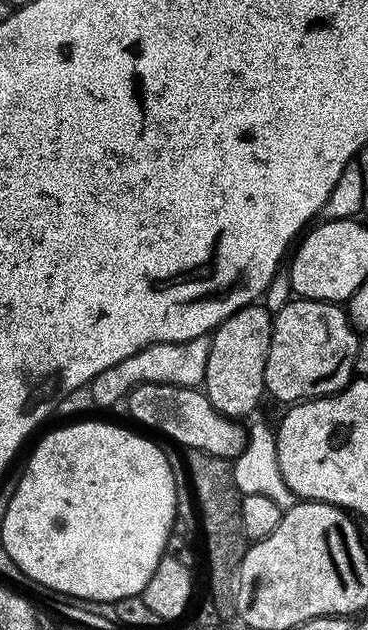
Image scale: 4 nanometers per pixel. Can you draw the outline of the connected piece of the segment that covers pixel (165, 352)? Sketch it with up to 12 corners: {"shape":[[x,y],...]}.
{"shape":[[211,336],[154,344],[92,381],[120,404],[139,385],[201,388]]}

